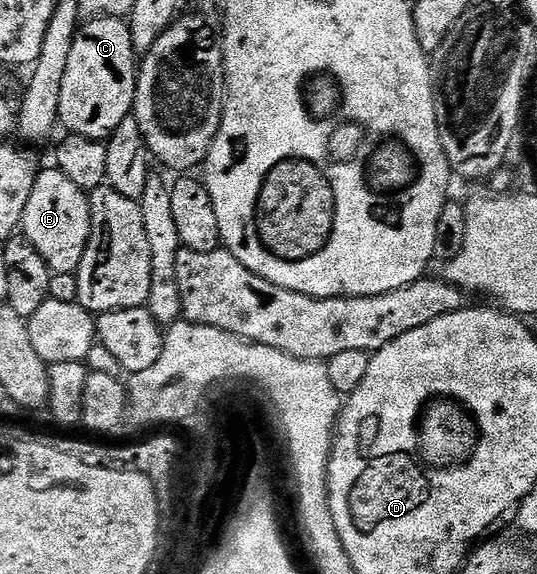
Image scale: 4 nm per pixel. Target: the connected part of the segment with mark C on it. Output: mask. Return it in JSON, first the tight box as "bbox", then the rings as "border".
{"bbox":[58,16,137,141],"border":[[[96,16],[94,19],[88,19],[75,33],[75,41],[69,50],[69,62],[65,62],[65,76],[61,78],[61,88],[59,94],[59,119],[58,123],[67,127],[66,131],[72,136],[84,136],[90,140],[106,141],[125,122],[127,116],[132,115],[135,106],[135,81],[137,79],[137,53],[133,46],[131,30],[126,19],[119,19],[113,16]]]}

